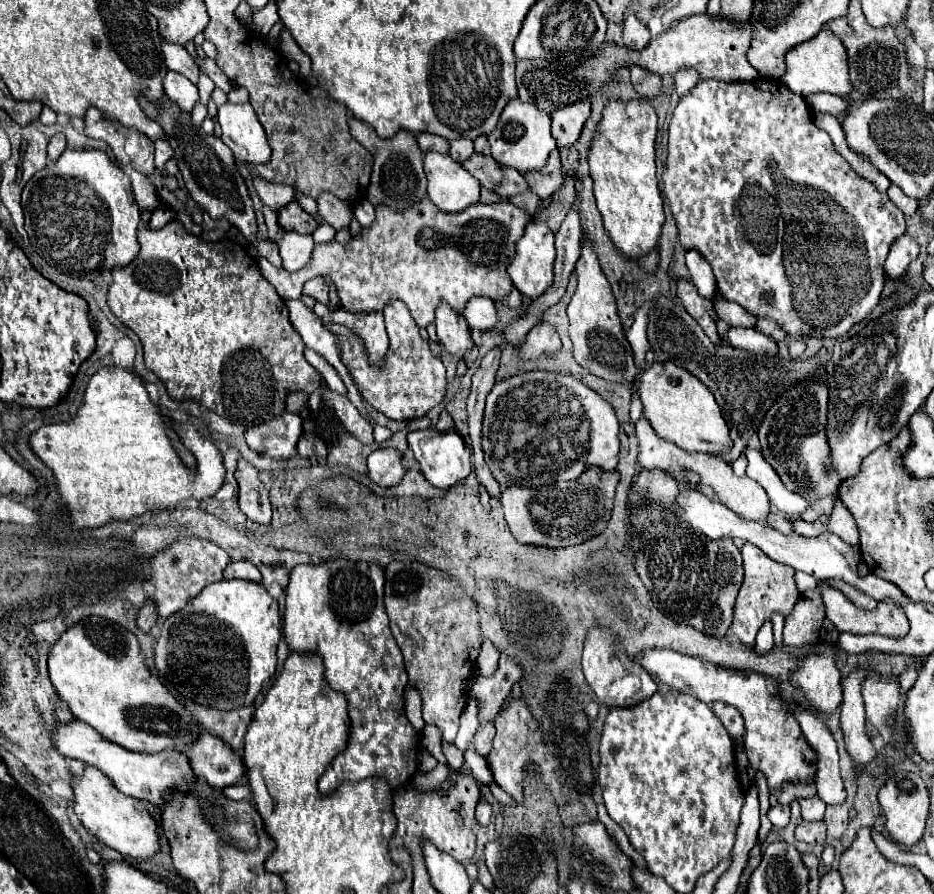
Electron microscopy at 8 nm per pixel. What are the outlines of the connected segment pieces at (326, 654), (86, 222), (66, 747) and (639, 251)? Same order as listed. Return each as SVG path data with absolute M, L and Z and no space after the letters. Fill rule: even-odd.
M346 558L324 560L320 564L298 564L290 572L286 586L284 610L284 640L294 652L312 652L324 658L328 684L346 694L350 706L352 734L346 752L336 756L320 776L320 792L332 792L340 780L364 780L372 776L386 776L392 790L408 784L416 774L416 752L420 740L406 718L404 692L408 674L402 664L402 652L390 632L390 618L384 608L384 572L372 562L352 562Z
M66 148L64 154L48 164L44 170L38 170L30 182L22 190L22 210L26 216L26 232L30 236L30 242L34 250L56 270L74 276L74 278L90 278L96 274L102 274L102 262L104 262L104 250L110 242L112 234L112 218L118 222L128 222L134 218L136 224L132 224L134 232L140 222L140 208L134 200L130 178L120 170L118 164L114 164L104 150L70 150Z
M74 720L72 724L60 724L54 732L54 744L60 750L60 754L76 758L86 762L88 766L94 766L102 770L108 778L112 778L114 786L138 800L146 800L154 806L162 806L166 798L170 798L174 792L186 792L190 790L190 784L196 780L196 774L190 768L190 760L186 754L176 750L164 750L158 754L138 754L124 750L122 746L106 740L102 734L98 734L92 726L86 722Z
M608 100L602 110L602 120L598 122L592 144L588 150L588 164L590 164L590 176L594 180L594 196L598 210L604 220L604 228L618 248L628 258L640 258L654 250L660 242L662 224L664 224L664 210L662 210L662 198L656 178L656 164L654 164L654 142L656 142L656 112L654 106L650 106L646 100Z

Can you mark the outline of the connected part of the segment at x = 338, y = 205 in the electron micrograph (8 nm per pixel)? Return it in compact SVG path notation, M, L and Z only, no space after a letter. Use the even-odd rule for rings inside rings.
M322 192L318 198L318 214L324 222L328 222L334 230L346 228L350 224L352 218L352 208L350 204L342 202L338 196L330 194L330 192Z

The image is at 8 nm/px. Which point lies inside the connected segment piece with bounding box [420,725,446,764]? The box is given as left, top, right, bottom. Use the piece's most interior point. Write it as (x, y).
(430, 736)

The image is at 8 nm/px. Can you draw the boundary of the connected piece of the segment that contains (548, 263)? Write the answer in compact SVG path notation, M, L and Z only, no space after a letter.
M530 220L524 228L524 236L516 242L516 256L508 266L508 274L514 286L532 300L550 288L552 282L552 266L554 266L556 250L554 250L554 234L542 220Z

